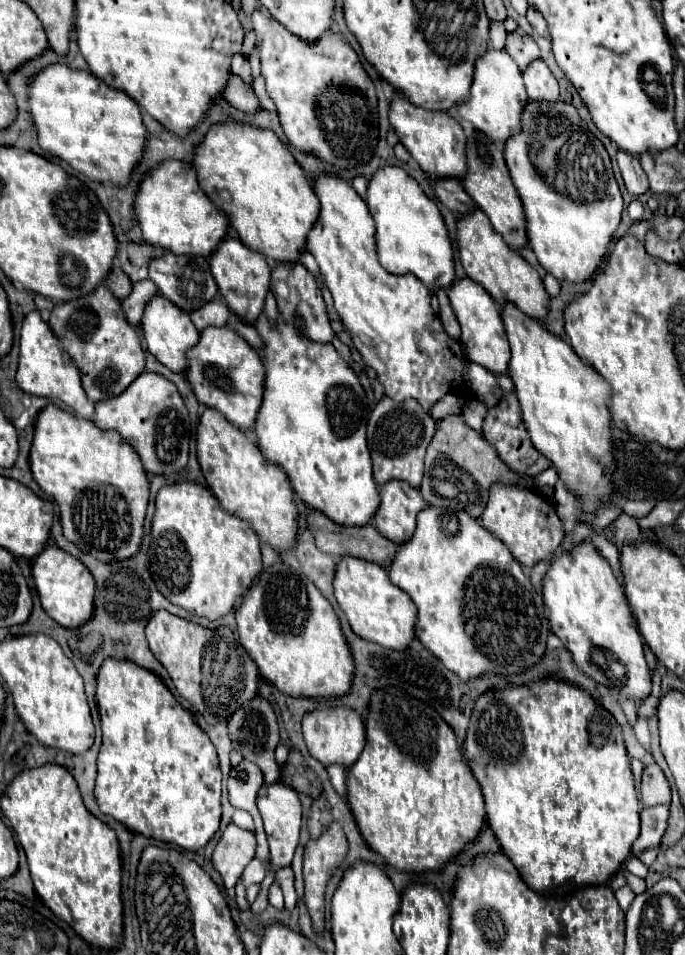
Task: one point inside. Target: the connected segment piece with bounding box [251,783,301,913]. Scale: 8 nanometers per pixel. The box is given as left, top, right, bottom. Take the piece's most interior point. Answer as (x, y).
(279, 805)

